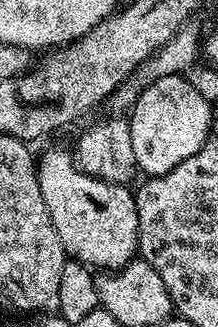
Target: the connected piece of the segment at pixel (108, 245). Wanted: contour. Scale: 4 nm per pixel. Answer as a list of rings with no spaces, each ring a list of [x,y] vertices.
[[[58,145],[44,150],[42,157],[40,153],[36,164],[40,195],[44,195],[44,207],[48,207],[52,227],[56,227],[56,235],[60,235],[60,243],[67,258],[88,265],[94,271],[122,269],[135,260],[138,253],[138,208],[134,202],[135,194],[127,186],[108,183],[104,179],[88,175],[78,168],[75,154]]]

